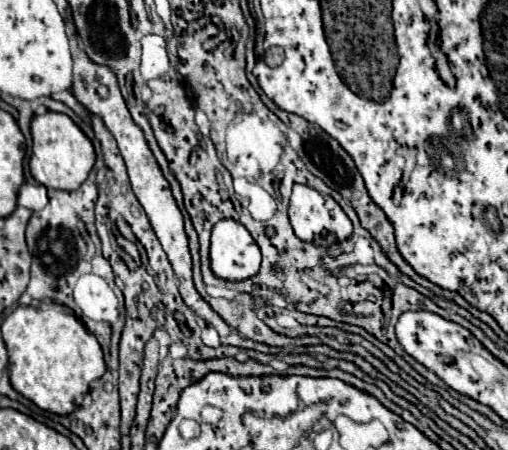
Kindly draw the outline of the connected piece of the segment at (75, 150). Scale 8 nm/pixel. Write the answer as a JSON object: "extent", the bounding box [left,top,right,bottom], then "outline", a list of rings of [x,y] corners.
{"extent":[29,111,95,191],"outline":[[[47,111],[45,115],[33,117],[31,135],[33,135],[33,153],[29,159],[29,169],[35,181],[39,181],[45,187],[73,191],[87,179],[89,171],[95,165],[93,143],[67,115]]]}

